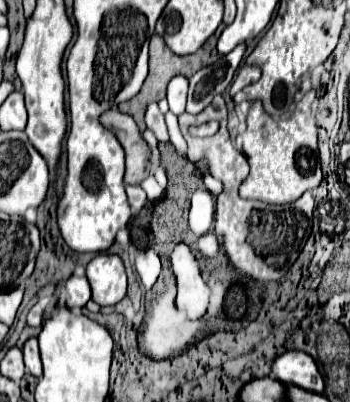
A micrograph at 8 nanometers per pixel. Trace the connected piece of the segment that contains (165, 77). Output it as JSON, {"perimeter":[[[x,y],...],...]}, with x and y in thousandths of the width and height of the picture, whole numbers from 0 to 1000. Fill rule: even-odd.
{"perimeter":[[[634,57],[631,67],[620,70],[614,82],[586,104],[580,117],[574,117],[563,132],[551,132],[551,137],[529,137],[529,142],[511,142],[511,137],[489,132],[489,122],[477,122],[477,112],[471,112],[466,92],[437,87],[437,92],[431,92],[431,107],[426,107],[426,187],[420,187],[420,201],[409,206],[409,221],[391,231],[391,241],[380,241],[374,251],[340,256],[340,271],[346,271],[351,281],[374,286],[374,291],[391,301],[397,321],[403,321],[403,326],[414,326],[409,286],[414,286],[414,266],[420,266],[420,256],[466,246],[466,241],[471,241],[471,216],[477,216],[477,206],[483,206],[500,187],[529,182],[529,192],[546,192],[546,187],[551,187],[551,182],[563,182],[569,172],[580,172],[580,167],[591,167],[591,162],[614,157],[623,149],[623,142],[609,142],[609,127],[614,127],[620,97],[643,67],[646,62]]]}

